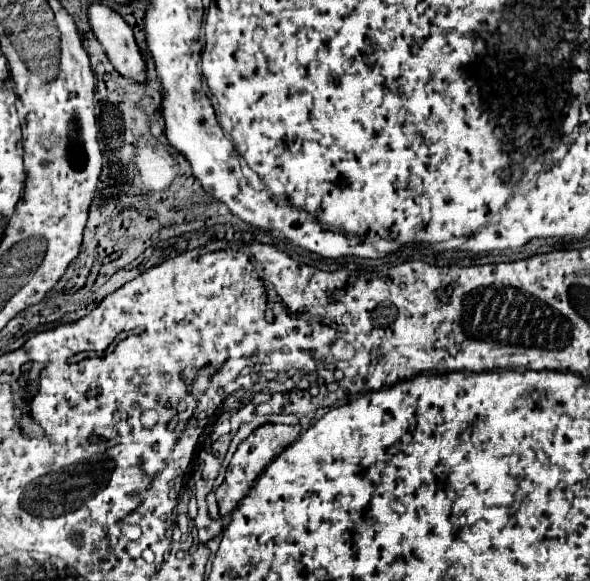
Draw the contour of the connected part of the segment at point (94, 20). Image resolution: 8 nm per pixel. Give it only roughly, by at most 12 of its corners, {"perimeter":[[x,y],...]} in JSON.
{"perimeter":[[89,4],[91,30],[115,70],[145,82],[145,62],[123,16]]}

